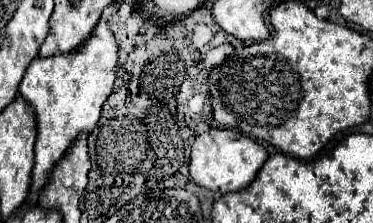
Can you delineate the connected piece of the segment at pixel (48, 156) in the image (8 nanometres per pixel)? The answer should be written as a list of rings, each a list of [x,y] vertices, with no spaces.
[[[100,18],[90,38],[80,44],[70,54],[58,54],[40,58],[36,56],[20,82],[20,94],[28,104],[36,110],[38,136],[36,136],[36,164],[32,170],[32,188],[28,196],[28,204],[36,204],[40,188],[46,184],[52,166],[64,156],[68,146],[76,140],[76,136],[84,130],[92,130],[100,118],[102,104],[112,94],[112,86],[116,80],[116,62],[118,62],[118,40],[108,26],[106,18]]]

